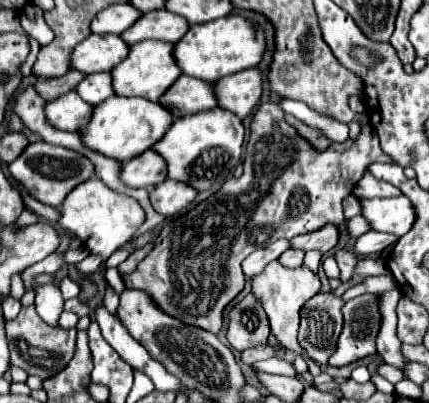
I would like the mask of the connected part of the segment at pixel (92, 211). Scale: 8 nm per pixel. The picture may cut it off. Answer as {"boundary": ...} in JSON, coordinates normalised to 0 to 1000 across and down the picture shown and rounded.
{"boundary":[[[217,434],[207,449],[198,449],[193,459],[179,459],[156,484],[152,504],[142,509],[138,558],[161,578],[179,583],[193,603],[212,593],[212,608],[203,608],[203,618],[212,628],[235,633],[245,653],[268,618],[287,613],[315,583],[315,573],[333,548],[338,548],[338,524],[319,494],[254,469],[231,439]]]}

